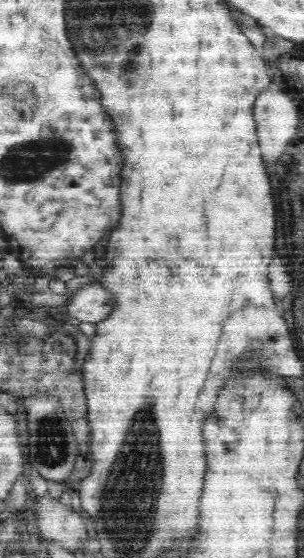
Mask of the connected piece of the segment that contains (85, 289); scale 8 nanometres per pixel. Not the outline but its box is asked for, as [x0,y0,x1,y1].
[66,280,113,323]

